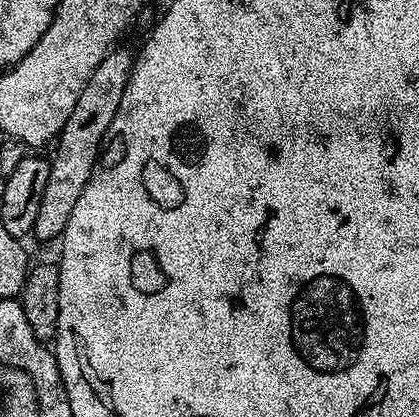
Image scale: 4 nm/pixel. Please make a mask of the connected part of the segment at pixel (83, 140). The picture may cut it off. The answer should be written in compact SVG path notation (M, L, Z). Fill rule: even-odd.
M114 49L91 73L91 81L79 93L79 101L75 101L75 109L71 109L71 117L67 117L67 125L63 125L60 135L52 148L53 155L49 159L51 177L47 177L47 189L43 189L43 202L39 205L39 213L35 216L32 238L42 239L49 243L60 240L67 229L67 221L71 221L71 213L75 210L75 201L87 189L87 181L91 181L91 173L97 165L101 154L101 144L105 134L115 121L115 113L119 109L119 101L123 101L125 86L133 71L134 52Z

